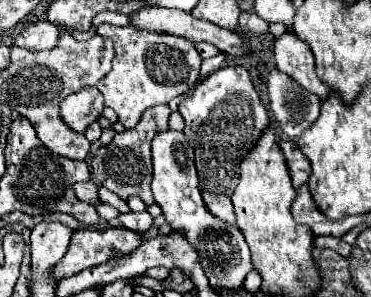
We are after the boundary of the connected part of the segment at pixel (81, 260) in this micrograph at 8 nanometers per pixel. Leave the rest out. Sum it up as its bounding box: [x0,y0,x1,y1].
[56,228,142,278]

